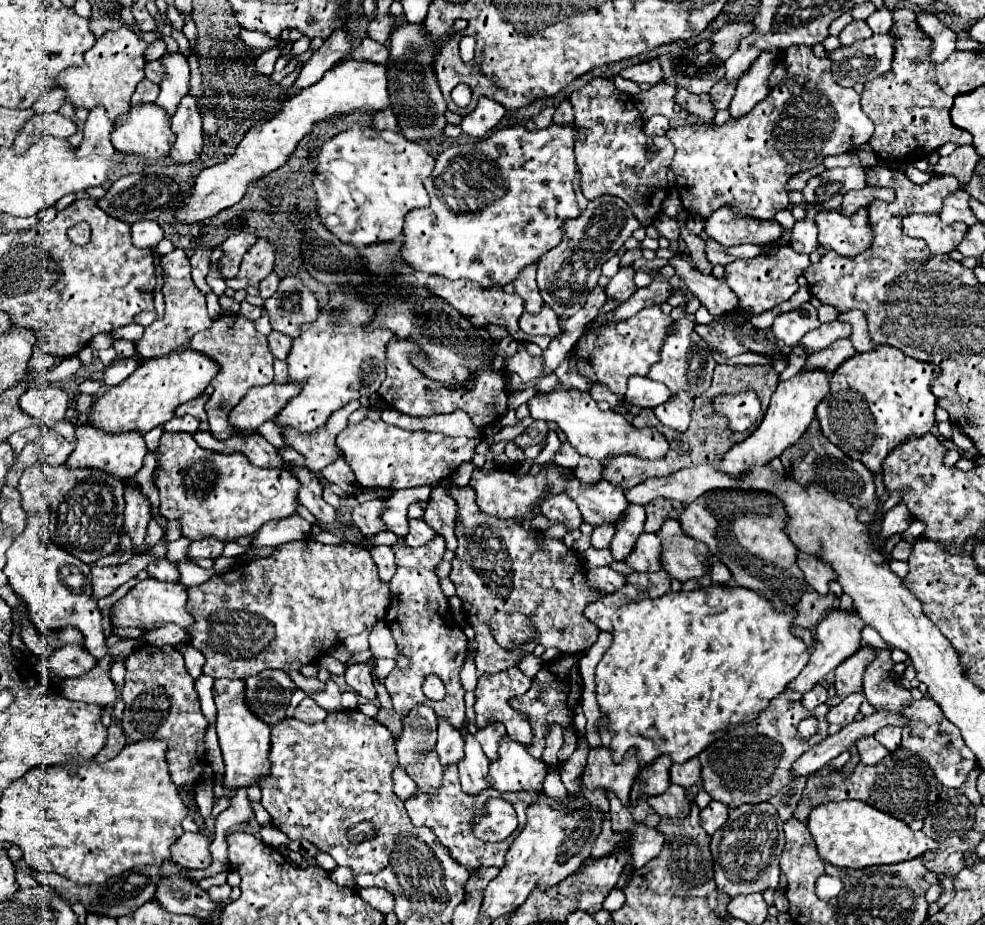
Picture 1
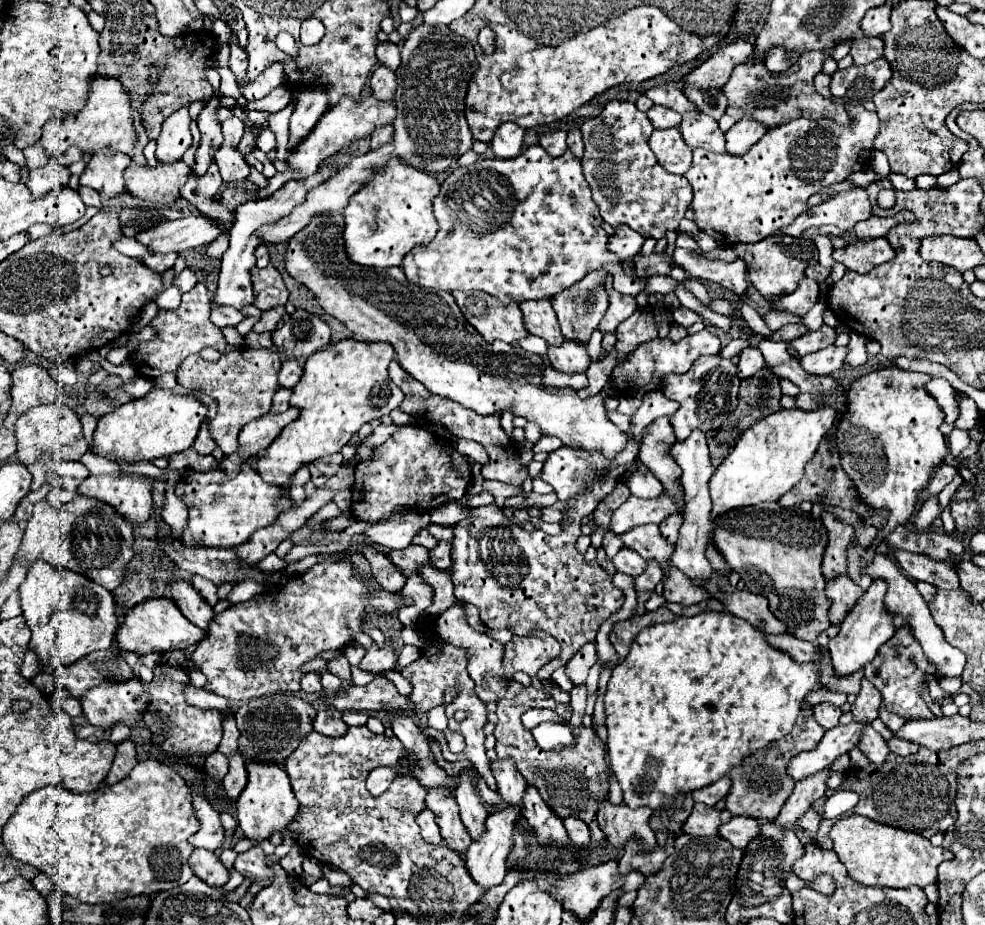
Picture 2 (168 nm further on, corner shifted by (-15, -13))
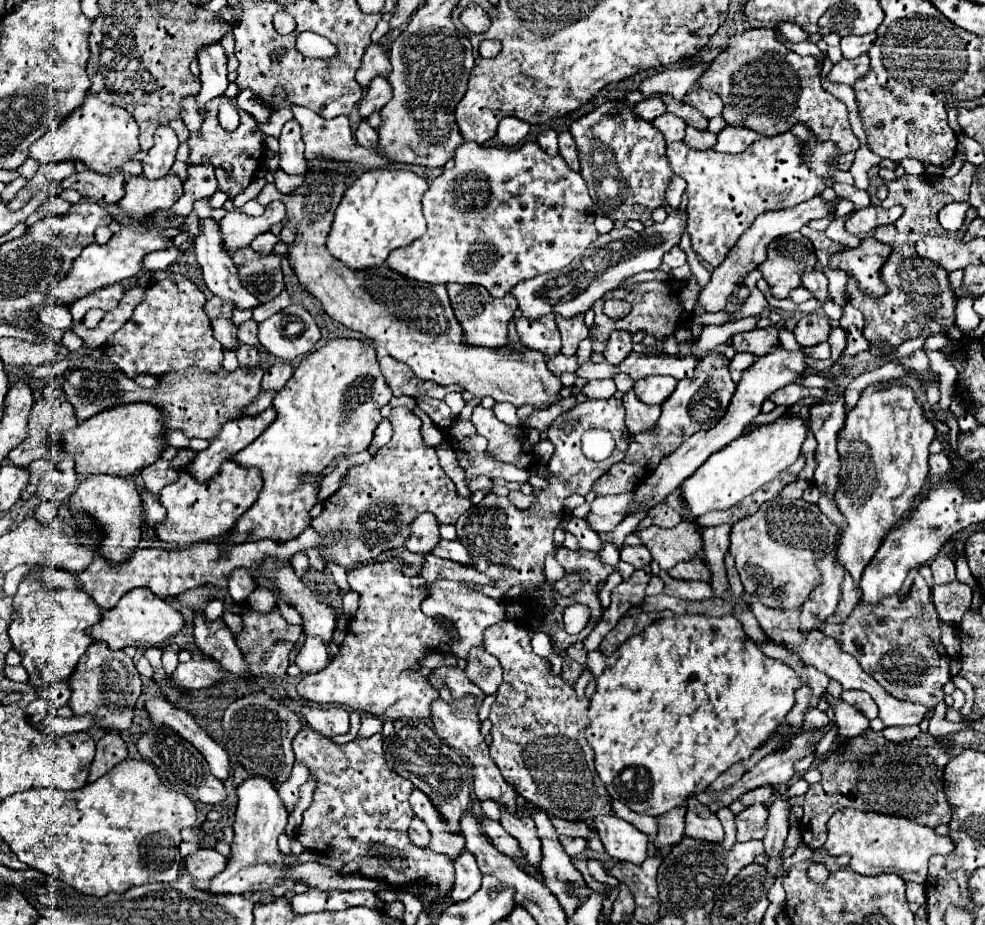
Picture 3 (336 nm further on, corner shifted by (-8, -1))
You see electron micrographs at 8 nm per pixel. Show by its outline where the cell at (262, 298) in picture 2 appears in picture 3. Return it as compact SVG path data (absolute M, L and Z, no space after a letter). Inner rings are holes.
M251 247L237 249L233 253L241 285L247 287L261 303L275 299L283 289L281 257L275 253L257 255Z

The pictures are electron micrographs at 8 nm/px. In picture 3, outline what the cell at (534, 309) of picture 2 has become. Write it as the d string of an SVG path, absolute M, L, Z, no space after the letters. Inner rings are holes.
M545 315L537 321L529 321L525 317L517 319L517 333L523 347L541 351L547 359L557 355L561 351L561 339L559 329L555 325L553 315Z

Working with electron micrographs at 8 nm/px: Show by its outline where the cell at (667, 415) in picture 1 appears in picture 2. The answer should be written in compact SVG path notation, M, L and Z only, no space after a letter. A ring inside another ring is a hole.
M692 431L692 435L684 441L674 441L672 443L672 457L676 459L676 463L680 463L682 467L682 487L684 487L684 523L680 527L680 537L676 541L676 549L672 553L672 563L686 573L694 585L702 585L704 579L708 579L708 575L712 573L712 565L706 559L704 551L706 545L710 543L710 531L714 529L714 521L712 521L712 499L708 493L708 481L715 472L715 467L710 463L708 457L708 444L704 431Z

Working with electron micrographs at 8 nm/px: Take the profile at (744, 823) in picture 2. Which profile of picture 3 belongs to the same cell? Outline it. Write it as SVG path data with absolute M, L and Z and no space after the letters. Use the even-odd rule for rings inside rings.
M755 803L747 807L743 813L735 817L737 823L737 841L751 841L765 837L765 823L767 823L769 807L763 803Z

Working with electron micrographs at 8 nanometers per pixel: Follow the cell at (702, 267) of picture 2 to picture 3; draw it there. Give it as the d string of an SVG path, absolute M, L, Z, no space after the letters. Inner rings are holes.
M673 247L673 249L665 255L665 259L663 259L663 263L667 263L669 267L681 267L681 265L685 265L685 261L687 261L687 255L683 253L681 247Z

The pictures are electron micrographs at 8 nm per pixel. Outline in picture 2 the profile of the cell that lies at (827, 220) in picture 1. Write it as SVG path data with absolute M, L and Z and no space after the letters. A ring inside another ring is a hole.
M886 237L870 239L870 241L852 241L844 249L834 249L834 261L844 263L850 271L868 273L876 265L882 265L894 257L894 249L890 247Z

